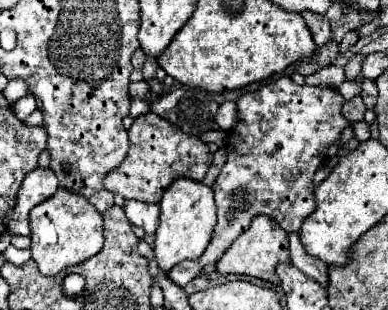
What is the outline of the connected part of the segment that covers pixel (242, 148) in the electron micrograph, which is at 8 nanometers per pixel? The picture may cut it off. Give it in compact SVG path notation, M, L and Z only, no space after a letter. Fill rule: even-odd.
M278 77L276 81L260 87L254 93L246 93L238 99L238 113L240 121L230 131L228 137L228 161L220 171L218 179L214 181L214 199L218 207L218 223L214 227L214 241L208 245L206 253L194 261L182 261L170 269L168 277L174 285L186 287L208 263L220 259L220 255L232 245L232 241L250 225L254 215L268 215L274 219L282 229L298 231L302 221L314 211L314 187L312 177L326 157L328 145L336 143L342 129L348 127L346 119L340 113L344 97L328 85L296 85L290 77Z

